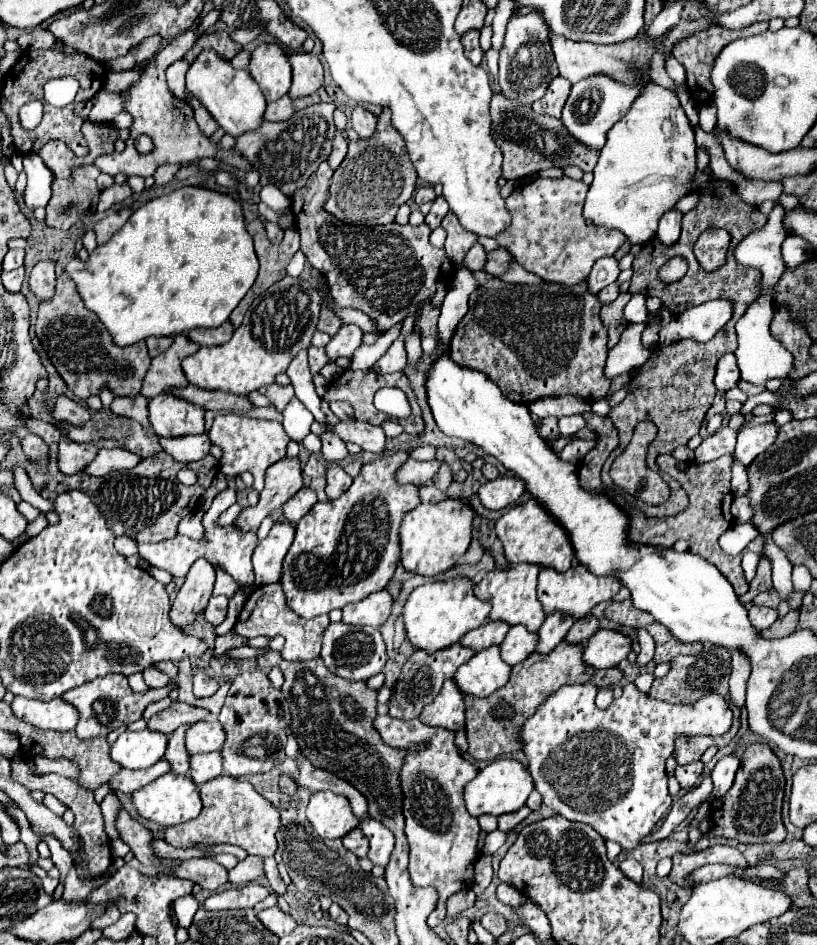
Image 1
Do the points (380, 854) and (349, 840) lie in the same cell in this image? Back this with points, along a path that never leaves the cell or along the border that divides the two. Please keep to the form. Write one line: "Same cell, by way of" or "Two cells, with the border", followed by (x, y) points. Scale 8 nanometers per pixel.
Two cells, with the border (359, 825), (362, 827), (362, 832), (364, 832), (366, 838), (368, 838), (369, 840), (369, 850), (367, 853), (367, 857)

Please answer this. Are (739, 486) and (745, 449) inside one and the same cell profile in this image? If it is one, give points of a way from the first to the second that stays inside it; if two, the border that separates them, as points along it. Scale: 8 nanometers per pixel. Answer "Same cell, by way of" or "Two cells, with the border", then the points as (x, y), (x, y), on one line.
Two cells, with the border (732, 456), (735, 457), (735, 459), (739, 463), (741, 463), (743, 467), (746, 468)

